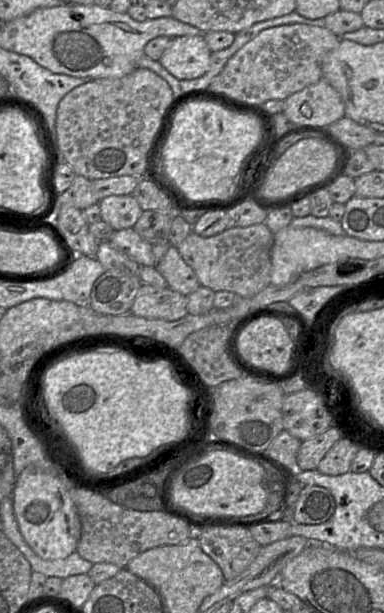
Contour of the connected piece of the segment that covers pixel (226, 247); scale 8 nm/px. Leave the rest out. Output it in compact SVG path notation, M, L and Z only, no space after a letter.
M265 223L232 227L210 237L191 231L177 247L181 257L195 272L200 286L214 292L231 291L238 298L253 297L271 284L271 248L274 234Z

